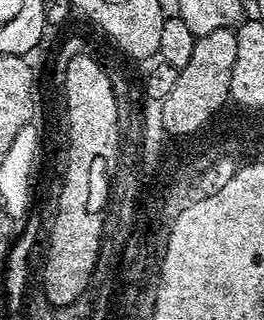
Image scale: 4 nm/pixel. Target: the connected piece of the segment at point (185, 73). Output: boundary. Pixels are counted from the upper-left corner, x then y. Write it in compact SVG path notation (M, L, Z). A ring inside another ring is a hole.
M230 28L225 33L225 46L221 46L221 38L207 40L207 36L197 38L191 53L191 60L187 61L177 72L175 86L170 94L160 103L159 115L173 130L193 130L193 126L199 126L202 130L210 125L213 113L224 102L230 101L229 89L231 88L232 69L235 67L237 40L231 40L231 36L237 36L236 29ZM229 52L229 56L227 56ZM197 66L197 70L193 70Z

